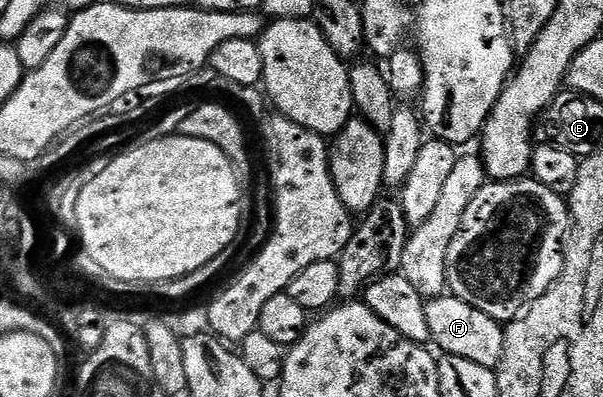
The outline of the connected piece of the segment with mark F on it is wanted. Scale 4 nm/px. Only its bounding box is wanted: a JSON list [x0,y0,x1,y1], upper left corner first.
[425,295,505,370]

